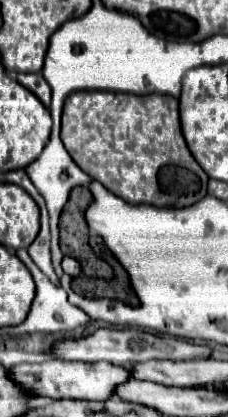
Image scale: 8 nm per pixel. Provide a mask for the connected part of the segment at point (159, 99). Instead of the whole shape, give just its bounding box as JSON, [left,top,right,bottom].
[61,92,209,208]

